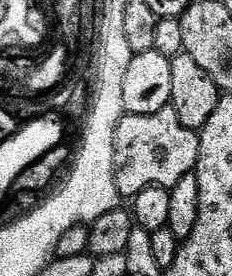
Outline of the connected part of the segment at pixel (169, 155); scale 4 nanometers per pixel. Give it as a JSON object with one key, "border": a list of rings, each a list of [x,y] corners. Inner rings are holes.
{"border":[[[170,106],[157,110],[157,114],[124,114],[121,122],[117,122],[117,134],[113,138],[113,158],[115,159],[115,181],[120,197],[133,198],[141,194],[141,190],[150,188],[171,189],[185,178],[185,174],[195,171],[199,161],[199,134],[181,126],[181,118],[177,118],[177,110]]]}

